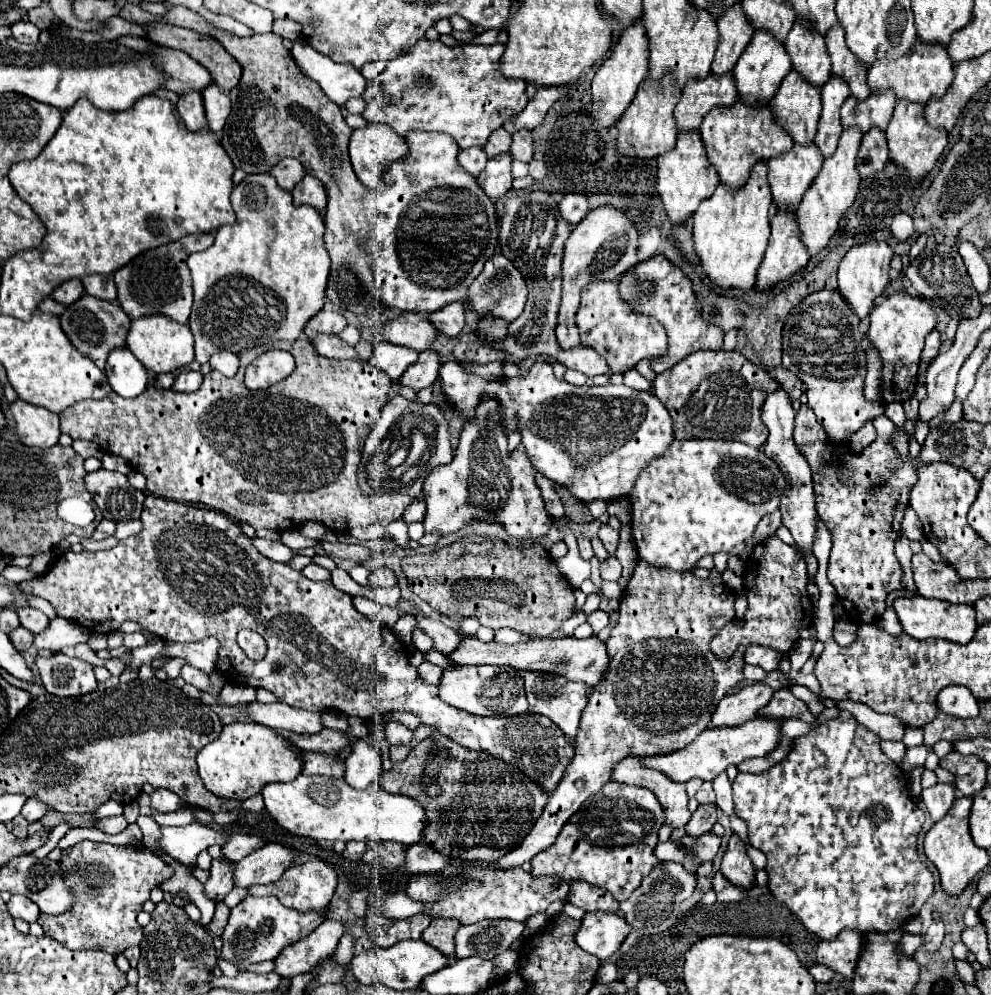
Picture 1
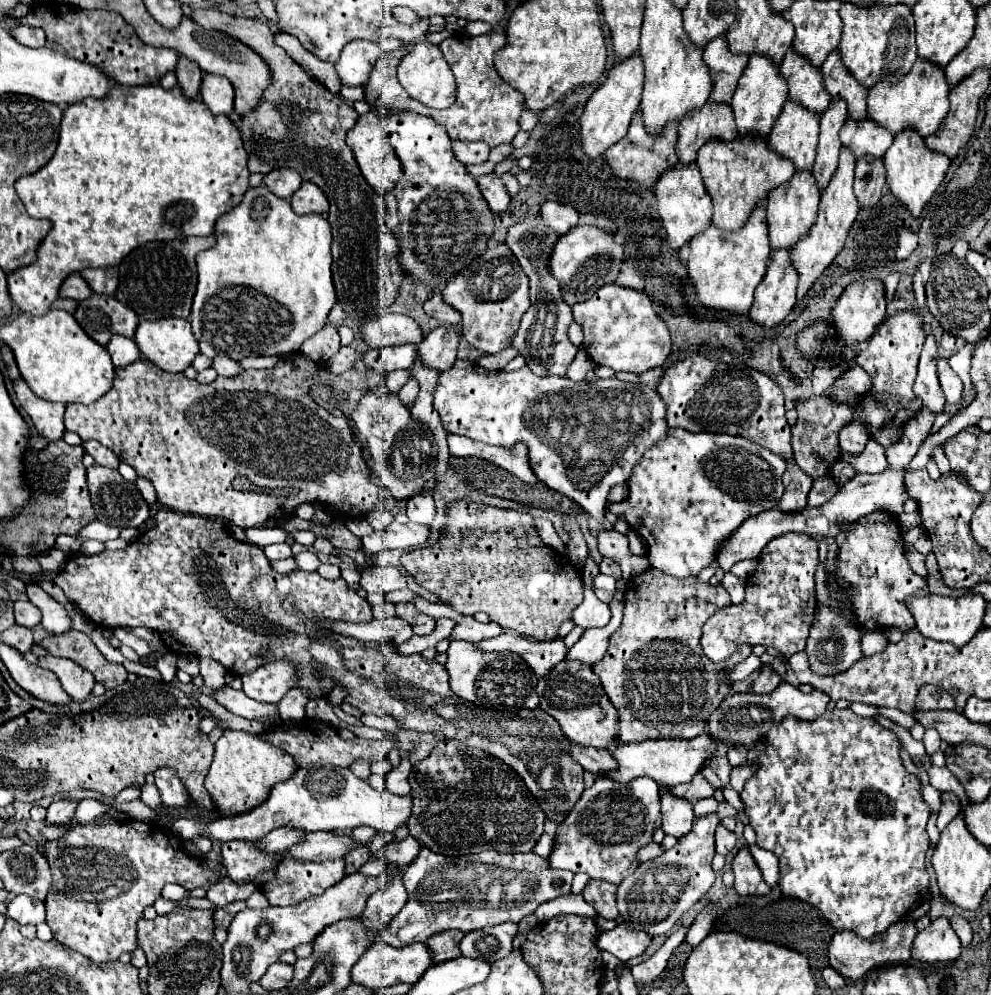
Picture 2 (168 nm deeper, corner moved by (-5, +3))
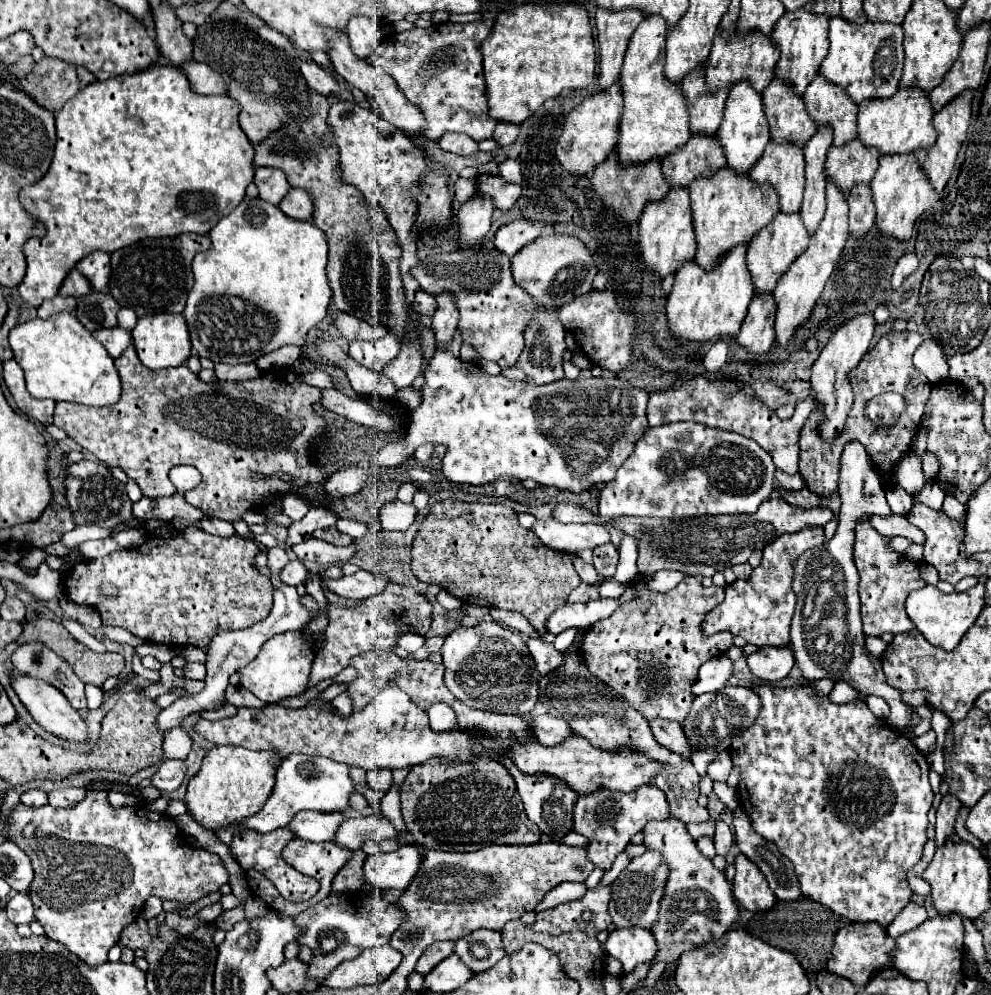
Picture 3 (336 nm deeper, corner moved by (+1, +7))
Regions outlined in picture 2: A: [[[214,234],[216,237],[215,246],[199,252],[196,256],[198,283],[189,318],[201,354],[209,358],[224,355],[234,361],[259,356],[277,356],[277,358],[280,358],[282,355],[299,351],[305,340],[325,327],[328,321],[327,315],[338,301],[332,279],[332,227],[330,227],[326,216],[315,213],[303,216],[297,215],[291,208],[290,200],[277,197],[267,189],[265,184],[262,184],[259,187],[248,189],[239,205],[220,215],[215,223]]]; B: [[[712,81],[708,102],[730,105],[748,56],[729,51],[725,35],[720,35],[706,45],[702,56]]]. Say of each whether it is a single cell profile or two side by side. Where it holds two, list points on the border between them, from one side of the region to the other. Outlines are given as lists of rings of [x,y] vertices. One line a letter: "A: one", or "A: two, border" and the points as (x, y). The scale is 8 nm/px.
A: one
B: one

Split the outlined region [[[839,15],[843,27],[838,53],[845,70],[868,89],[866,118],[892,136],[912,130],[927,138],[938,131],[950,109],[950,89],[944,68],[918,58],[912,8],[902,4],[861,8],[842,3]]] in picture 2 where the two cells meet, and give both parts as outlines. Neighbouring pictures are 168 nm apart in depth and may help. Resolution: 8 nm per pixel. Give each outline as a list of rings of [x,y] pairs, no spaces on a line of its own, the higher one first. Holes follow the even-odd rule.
[[[842,3],[839,15],[843,27],[838,53],[843,67],[859,85],[871,90],[876,83],[894,83],[911,71],[918,59],[912,8],[902,4],[861,8]]]
[[[918,58],[911,71],[908,71],[903,78],[894,83],[876,83],[871,90],[868,90],[866,118],[876,126],[887,129],[892,136],[898,135],[900,131],[912,130],[927,138],[939,130],[939,126],[948,115],[949,93],[944,68]]]

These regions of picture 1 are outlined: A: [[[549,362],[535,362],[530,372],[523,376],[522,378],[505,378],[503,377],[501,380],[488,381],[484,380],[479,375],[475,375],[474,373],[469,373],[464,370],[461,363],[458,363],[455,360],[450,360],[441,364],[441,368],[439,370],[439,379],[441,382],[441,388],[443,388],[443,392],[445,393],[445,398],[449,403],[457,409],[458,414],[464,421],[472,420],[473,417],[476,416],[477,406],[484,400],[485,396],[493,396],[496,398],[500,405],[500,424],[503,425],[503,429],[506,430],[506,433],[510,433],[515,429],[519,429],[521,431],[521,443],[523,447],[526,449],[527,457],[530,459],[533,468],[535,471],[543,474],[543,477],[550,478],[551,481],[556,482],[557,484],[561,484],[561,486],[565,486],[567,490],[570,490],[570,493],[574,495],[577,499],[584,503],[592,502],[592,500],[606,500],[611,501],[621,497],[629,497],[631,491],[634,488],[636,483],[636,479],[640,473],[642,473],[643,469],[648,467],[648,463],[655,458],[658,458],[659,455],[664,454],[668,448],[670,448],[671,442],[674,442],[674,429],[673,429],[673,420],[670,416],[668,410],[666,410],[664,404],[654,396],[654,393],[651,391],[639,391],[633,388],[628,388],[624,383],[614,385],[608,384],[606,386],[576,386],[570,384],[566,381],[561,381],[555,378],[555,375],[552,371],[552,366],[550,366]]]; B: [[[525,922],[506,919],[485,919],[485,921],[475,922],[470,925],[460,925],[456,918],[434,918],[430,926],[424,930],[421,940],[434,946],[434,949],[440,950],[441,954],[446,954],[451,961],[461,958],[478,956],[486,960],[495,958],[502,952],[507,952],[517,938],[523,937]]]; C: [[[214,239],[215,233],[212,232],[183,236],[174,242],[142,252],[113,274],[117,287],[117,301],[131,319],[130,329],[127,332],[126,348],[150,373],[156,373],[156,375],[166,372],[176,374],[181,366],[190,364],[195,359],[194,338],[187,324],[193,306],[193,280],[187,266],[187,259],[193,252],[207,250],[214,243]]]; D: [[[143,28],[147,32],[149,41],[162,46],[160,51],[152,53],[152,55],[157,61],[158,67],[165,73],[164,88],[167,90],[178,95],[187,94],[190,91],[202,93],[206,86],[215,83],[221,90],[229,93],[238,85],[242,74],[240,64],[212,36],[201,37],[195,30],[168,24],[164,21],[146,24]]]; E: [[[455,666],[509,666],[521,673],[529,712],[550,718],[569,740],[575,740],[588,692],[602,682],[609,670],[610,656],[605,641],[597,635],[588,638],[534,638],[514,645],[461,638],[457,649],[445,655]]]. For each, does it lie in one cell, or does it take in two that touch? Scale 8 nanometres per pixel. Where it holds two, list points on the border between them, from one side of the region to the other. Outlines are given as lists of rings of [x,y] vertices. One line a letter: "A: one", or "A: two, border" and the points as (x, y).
A: one
B: two, border (461, 925), (454, 935), (454, 955), (457, 958)
C: two, border (131, 319), (151, 313), (163, 313), (180, 323), (186, 323)
D: two, border (162, 47), (167, 46), (188, 53), (209, 71), (214, 82)
E: two, border (521, 673), (524, 670), (528, 670), (561, 674), (572, 681), (583, 683), (588, 691)

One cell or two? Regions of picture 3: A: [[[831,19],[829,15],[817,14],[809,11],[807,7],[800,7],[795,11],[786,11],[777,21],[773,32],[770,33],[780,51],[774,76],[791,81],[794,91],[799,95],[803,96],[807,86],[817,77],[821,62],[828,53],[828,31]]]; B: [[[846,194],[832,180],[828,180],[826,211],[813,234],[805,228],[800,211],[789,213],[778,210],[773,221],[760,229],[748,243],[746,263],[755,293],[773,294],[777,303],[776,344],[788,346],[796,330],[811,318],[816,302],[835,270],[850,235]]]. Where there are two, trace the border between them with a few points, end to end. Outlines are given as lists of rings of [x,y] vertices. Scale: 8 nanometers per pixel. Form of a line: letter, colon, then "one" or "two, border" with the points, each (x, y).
A: one
B: two, border (811, 234), (807, 246), (777, 279), (776, 285), (772, 290), (773, 293)

